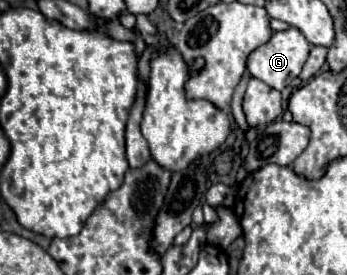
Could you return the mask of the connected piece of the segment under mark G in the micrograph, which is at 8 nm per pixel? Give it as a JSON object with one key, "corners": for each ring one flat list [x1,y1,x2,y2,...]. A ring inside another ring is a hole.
{"corners":[[291,26,283,32,273,32,267,44,249,54,247,72,275,90,283,90,301,74,309,50,311,44,305,40,301,30]]}

